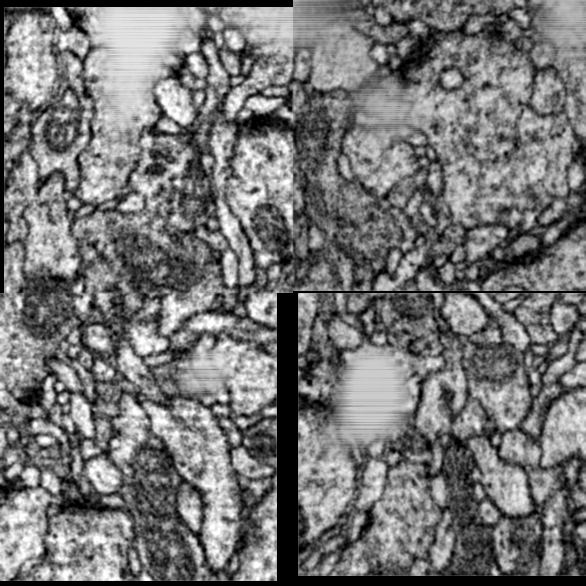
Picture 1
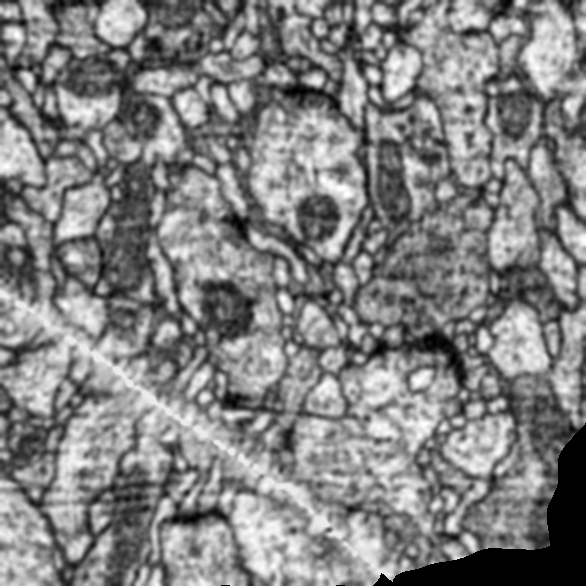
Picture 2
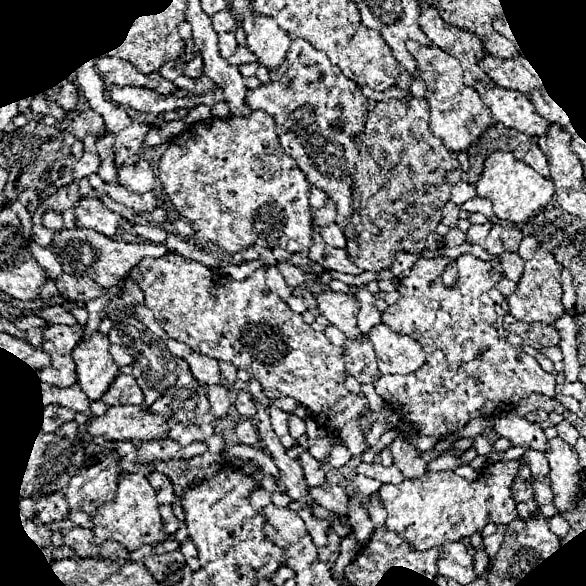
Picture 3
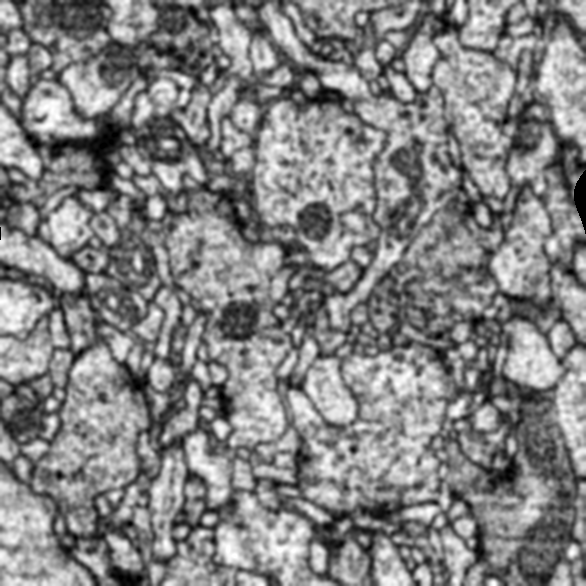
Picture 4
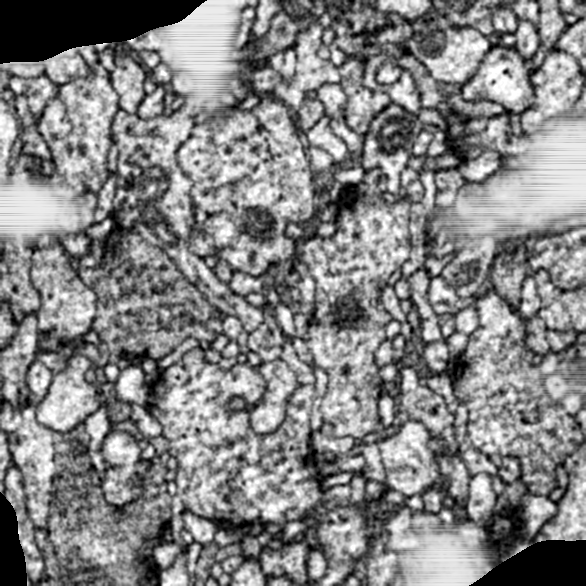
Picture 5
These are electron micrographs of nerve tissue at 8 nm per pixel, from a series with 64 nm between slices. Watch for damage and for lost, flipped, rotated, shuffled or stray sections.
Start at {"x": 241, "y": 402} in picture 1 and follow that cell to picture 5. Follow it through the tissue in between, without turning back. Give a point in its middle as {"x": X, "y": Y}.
{"x": 579, "y": 310}

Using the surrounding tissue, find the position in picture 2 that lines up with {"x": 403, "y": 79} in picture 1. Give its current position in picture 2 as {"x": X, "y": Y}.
{"x": 463, "y": 373}

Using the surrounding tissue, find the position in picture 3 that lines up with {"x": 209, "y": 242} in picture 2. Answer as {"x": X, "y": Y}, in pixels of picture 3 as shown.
{"x": 205, "y": 305}

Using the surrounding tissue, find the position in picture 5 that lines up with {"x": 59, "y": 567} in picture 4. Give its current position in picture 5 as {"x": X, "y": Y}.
{"x": 568, "y": 525}

